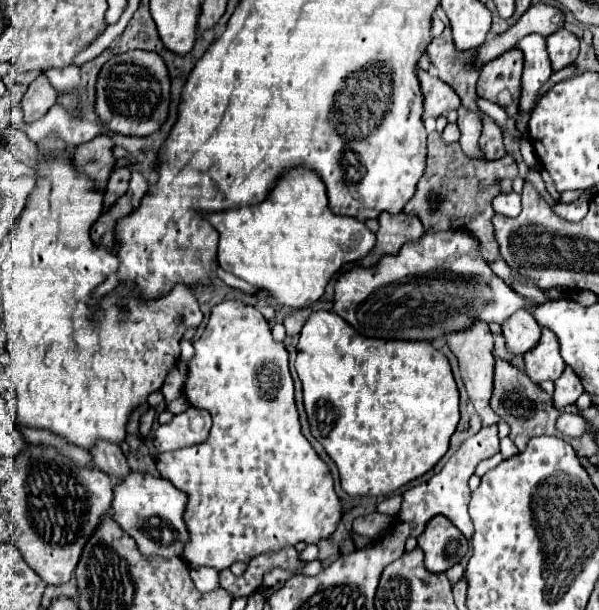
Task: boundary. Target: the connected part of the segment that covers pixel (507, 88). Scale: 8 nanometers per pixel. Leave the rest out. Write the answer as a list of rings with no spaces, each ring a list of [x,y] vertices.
[[[510,49],[500,57],[482,65],[478,79],[478,95],[506,109],[510,117],[518,113],[518,87],[524,55],[520,49]]]

